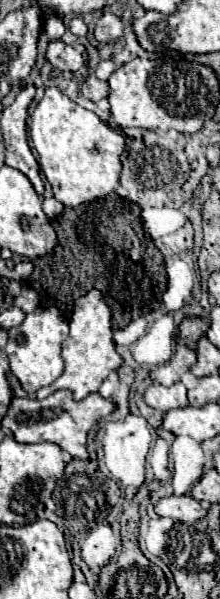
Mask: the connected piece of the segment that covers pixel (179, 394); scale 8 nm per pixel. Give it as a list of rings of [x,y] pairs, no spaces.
[[[176,382],[172,386],[152,384],[144,394],[144,402],[160,412],[168,412],[174,408],[186,408],[188,406],[186,388],[182,382]]]

